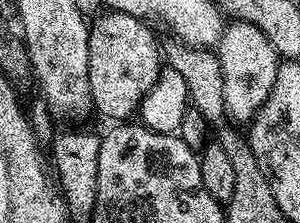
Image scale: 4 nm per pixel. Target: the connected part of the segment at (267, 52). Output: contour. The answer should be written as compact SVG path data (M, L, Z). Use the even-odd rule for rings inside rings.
M233 20L220 34L218 56L222 71L222 95L224 96L224 112L236 121L251 122L262 103L270 95L276 82L278 54L270 39L245 21Z

